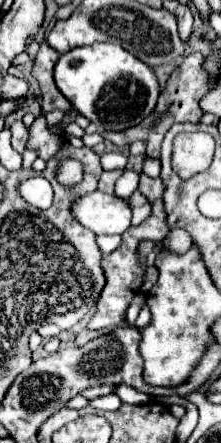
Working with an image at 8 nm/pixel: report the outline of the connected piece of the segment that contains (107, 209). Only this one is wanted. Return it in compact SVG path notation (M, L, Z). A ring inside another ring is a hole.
M101 190L77 200L73 214L95 234L123 234L131 226L131 208L127 202Z

